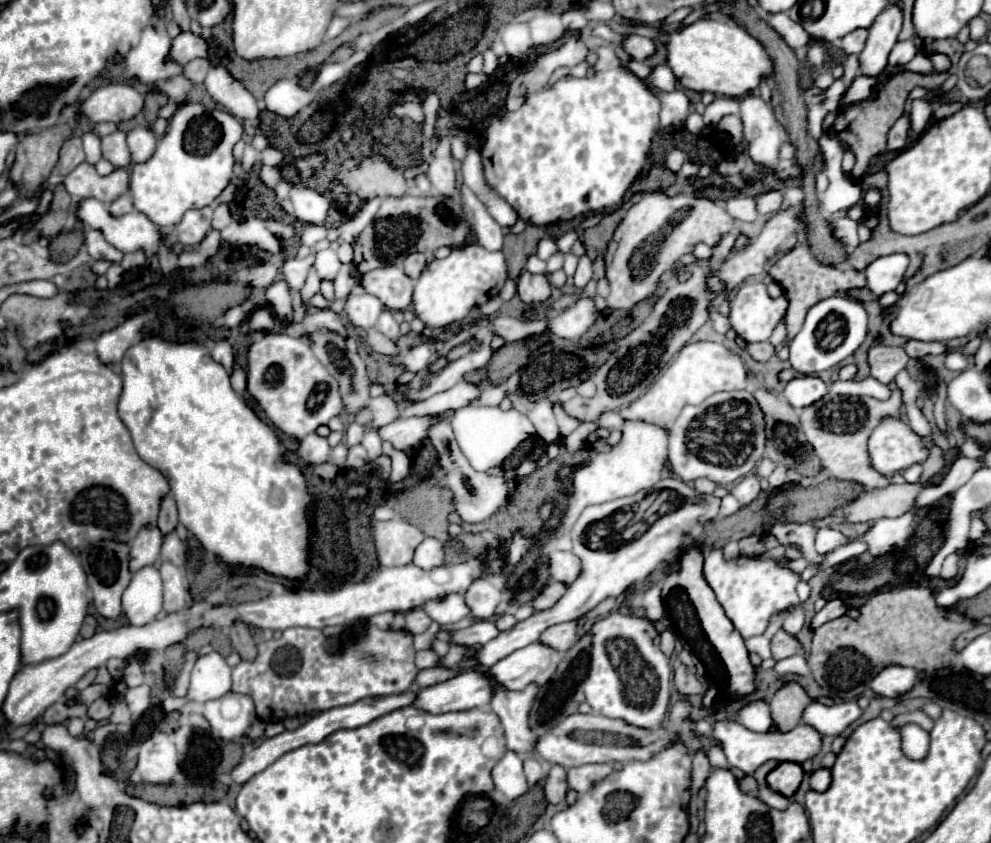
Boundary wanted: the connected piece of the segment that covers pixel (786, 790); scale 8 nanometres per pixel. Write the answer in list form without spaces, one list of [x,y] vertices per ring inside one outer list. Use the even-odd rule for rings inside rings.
[[[783,761],[779,763],[769,775],[767,775],[767,783],[771,789],[783,793],[785,797],[791,797],[803,779],[803,769],[799,763],[793,761]]]

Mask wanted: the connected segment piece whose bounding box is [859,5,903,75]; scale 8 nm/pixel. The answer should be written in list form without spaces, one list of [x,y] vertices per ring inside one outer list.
[[[889,5],[869,27],[869,37],[863,53],[859,55],[859,69],[863,75],[879,75],[887,67],[887,57],[897,43],[903,25],[903,11]]]

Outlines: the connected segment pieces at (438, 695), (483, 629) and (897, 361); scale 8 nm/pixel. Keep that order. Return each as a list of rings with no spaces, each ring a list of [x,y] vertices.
[[[461,671],[457,677],[419,689],[415,701],[411,703],[419,711],[433,715],[451,711],[469,711],[487,705],[491,699],[491,687],[487,677],[477,671]]]
[[[479,621],[467,629],[455,629],[455,641],[459,641],[461,645],[473,645],[473,647],[485,645],[497,635],[499,631],[493,621]]]
[[[875,345],[869,349],[869,357],[871,357],[871,377],[875,377],[881,383],[891,383],[895,375],[909,363],[909,355],[901,347]]]

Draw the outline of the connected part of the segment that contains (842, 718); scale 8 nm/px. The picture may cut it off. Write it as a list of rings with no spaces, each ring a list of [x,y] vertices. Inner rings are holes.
[[[811,701],[801,717],[803,725],[813,727],[819,735],[841,735],[843,729],[853,723],[863,711],[857,707],[855,701],[839,703],[839,705],[821,705],[819,701]]]

